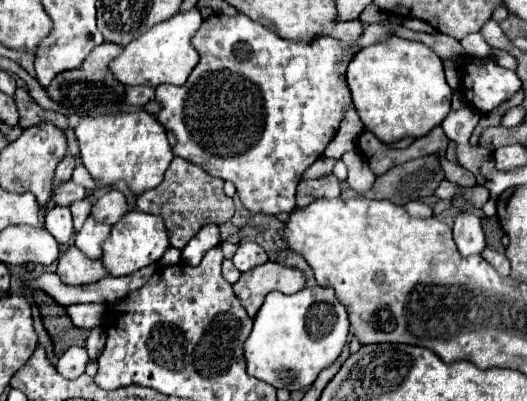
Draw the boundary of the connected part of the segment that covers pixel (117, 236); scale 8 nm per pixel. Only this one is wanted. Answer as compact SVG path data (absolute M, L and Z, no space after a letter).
M129 211L117 225L113 225L111 235L103 241L103 267L113 277L125 277L137 269L143 269L163 257L169 247L169 235L165 223L159 215L149 215L141 211Z

